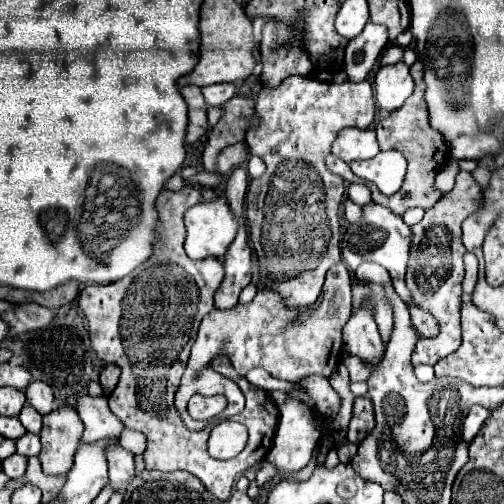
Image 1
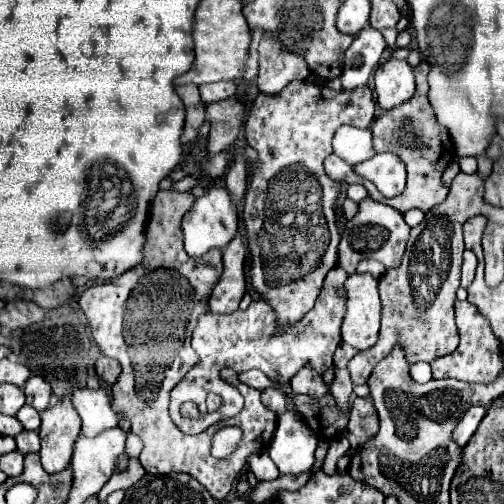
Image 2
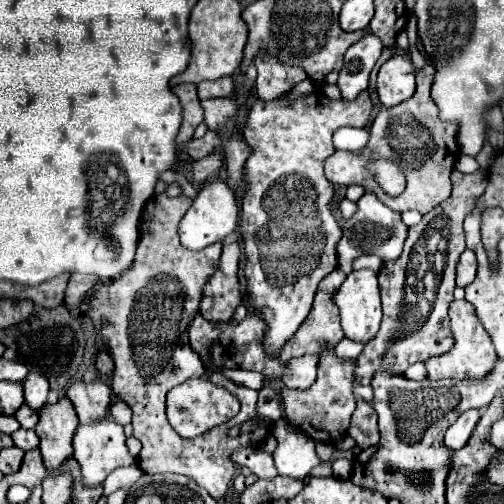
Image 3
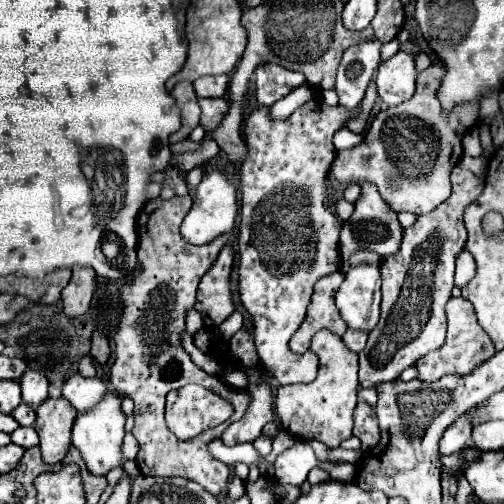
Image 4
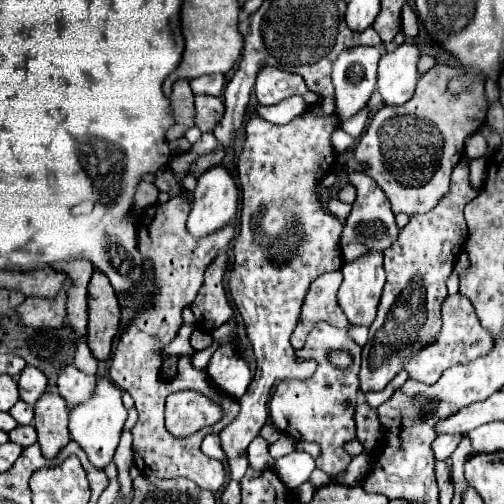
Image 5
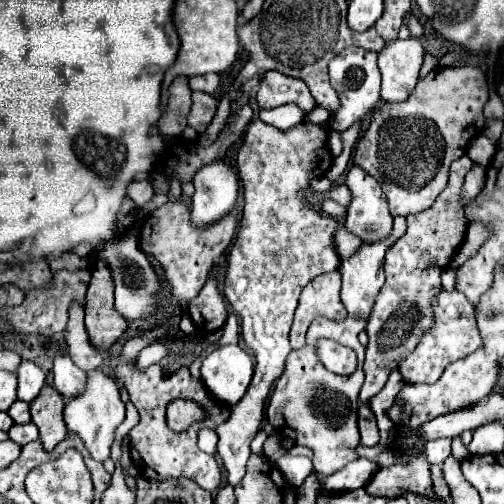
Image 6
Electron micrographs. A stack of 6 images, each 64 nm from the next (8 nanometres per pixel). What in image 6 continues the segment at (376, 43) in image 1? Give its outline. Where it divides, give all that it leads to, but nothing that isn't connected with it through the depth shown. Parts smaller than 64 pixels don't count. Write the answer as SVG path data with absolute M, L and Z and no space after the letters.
M344 48L332 62L330 62L330 82L340 98L340 110L330 120L332 130L348 130L352 124L362 122L366 114L370 114L378 100L380 100L380 70L376 64L376 52L364 50L364 48Z

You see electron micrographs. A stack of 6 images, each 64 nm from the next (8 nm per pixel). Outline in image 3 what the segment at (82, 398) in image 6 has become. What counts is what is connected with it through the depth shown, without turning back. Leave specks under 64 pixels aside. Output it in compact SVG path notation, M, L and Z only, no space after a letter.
M112 414L106 416L104 420L98 420L96 424L80 424L76 428L76 434L74 434L74 458L80 462L82 476L84 476L84 482L88 486L104 482L106 476L118 466L130 466L136 463L136 459L128 454L124 440L126 440L124 428L114 420Z

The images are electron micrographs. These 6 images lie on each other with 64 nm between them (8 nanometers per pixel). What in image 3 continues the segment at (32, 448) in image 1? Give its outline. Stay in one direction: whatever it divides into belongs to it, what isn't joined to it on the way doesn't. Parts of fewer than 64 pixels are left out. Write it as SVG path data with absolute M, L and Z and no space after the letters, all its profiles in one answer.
M20 428L20 430L16 430L16 432L12 434L12 440L14 440L14 444L16 444L18 448L22 448L22 450L26 450L26 452L38 448L38 436L36 436L34 430Z

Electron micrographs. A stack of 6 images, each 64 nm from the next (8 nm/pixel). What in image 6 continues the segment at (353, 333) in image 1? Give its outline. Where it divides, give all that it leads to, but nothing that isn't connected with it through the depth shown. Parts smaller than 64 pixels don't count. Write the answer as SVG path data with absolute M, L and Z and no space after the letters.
M403 216L394 217L393 223L392 234L386 240L376 242L376 244L362 244L354 256L340 262L340 268L338 268L340 274L342 274L342 292L340 292L340 296L342 296L342 302L344 302L350 316L358 316L358 318L368 318L370 316L374 298L376 298L378 290L384 284L384 270L382 270L384 254L405 233L407 228L406 218Z

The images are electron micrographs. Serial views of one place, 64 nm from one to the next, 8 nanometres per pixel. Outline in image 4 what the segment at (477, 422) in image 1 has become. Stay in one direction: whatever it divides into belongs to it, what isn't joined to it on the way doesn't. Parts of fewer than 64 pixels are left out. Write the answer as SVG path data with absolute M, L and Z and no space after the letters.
M460 416L450 428L446 428L446 432L442 434L440 438L440 454L442 456L448 456L448 454L454 454L458 450L462 450L464 446L470 444L470 432L472 432L472 426L470 426L470 420Z

